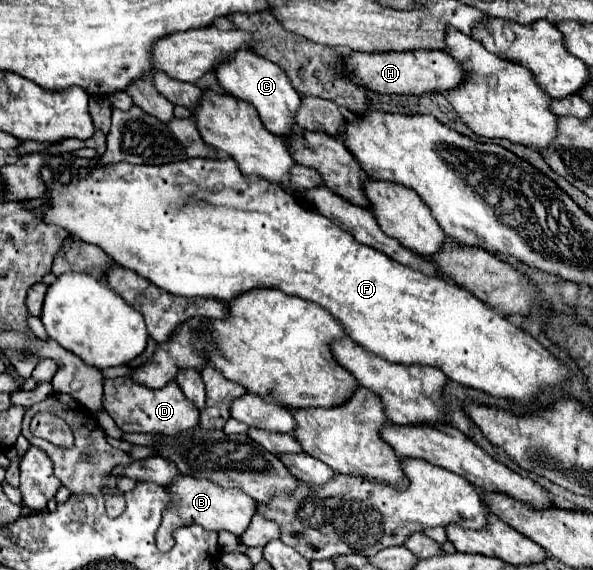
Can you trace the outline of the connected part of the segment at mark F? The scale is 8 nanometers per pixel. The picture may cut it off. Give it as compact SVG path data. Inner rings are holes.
M191 158L163 166L133 166L127 162L105 166L99 160L85 178L77 176L69 184L57 182L49 166L41 168L41 176L51 194L49 208L43 212L47 224L57 224L71 232L73 238L99 246L115 264L137 272L173 296L229 302L253 288L277 288L327 308L341 322L349 338L385 360L407 366L435 366L463 386L513 402L529 402L547 386L569 378L565 364L505 316L471 296L471 292L439 276L411 270L379 250L359 244L329 218L297 204L281 186L243 174L233 158Z

